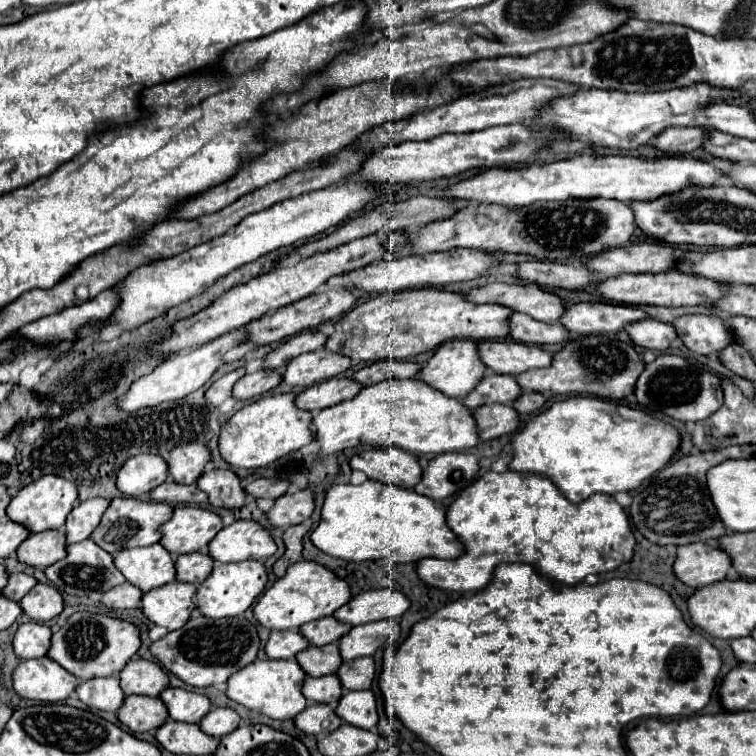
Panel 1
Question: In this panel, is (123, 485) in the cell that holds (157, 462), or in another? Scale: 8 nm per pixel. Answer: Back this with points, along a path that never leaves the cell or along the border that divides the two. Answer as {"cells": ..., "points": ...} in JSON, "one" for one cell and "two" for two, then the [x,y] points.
{"cells":"one","points":[[141,480]]}

